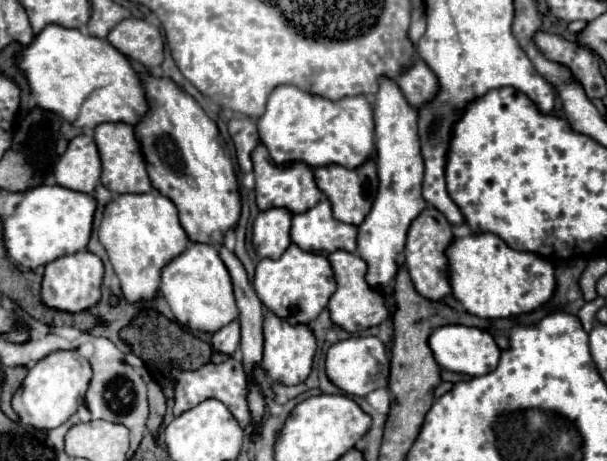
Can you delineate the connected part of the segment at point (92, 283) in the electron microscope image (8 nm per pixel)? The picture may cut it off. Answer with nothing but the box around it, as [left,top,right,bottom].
[41,251,103,313]

